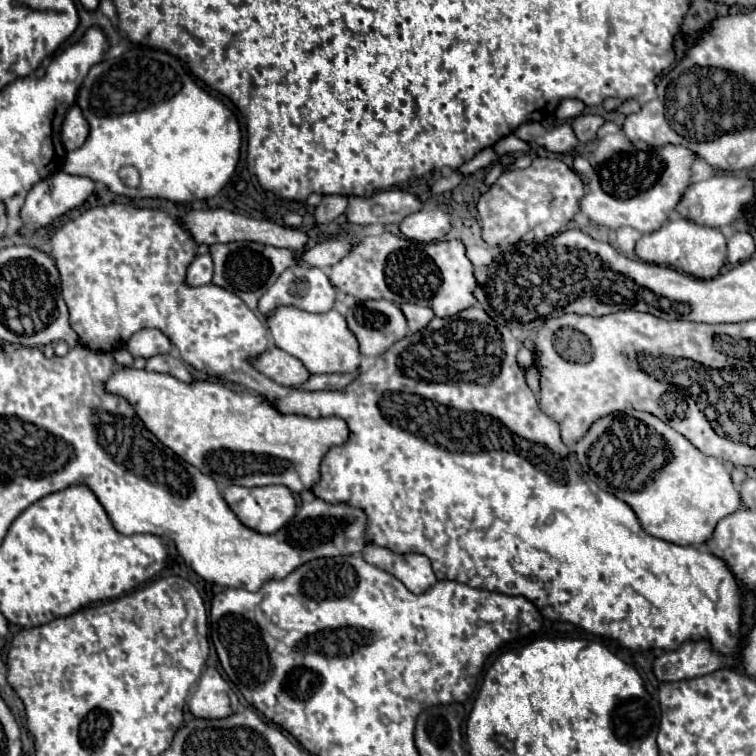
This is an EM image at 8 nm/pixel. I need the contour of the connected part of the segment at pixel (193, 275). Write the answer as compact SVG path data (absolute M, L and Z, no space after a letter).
M209 253L207 255L199 255L191 263L191 267L187 269L187 283L197 287L197 285L211 283L211 279L213 279L213 259L211 259Z

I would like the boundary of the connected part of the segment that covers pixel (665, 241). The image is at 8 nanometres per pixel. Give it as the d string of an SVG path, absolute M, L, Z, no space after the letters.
M685 217L671 219L659 231L643 235L635 245L635 253L639 259L655 265L667 265L699 279L711 279L719 275L719 269L725 263L725 251L727 251L727 241L719 229L697 225Z

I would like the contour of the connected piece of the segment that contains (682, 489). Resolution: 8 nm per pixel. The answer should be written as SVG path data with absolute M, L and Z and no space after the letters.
M627 409L623 413L617 411L597 419L577 441L575 455L589 479L597 483L603 491L625 501L635 511L641 527L649 535L667 539L671 543L703 545L711 537L715 523L741 507L741 499L729 477L729 469L719 459L701 453L671 425L663 423L647 411Z

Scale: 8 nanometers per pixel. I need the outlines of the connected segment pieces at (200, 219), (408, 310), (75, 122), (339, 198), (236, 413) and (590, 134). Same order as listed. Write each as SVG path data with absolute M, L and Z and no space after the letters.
M211 209L211 211L189 211L187 215L183 215L183 223L187 223L187 231L191 231L193 239L197 243L207 243L207 245L215 245L215 243L231 243L231 241L255 241L255 243L263 243L263 245L273 245L273 247L285 247L289 251L303 251L309 237L305 231L301 229L293 229L293 227L285 227L285 225L277 225L273 221L259 221L253 217L243 217L225 209Z
M401 303L399 309L403 311L403 315L407 317L407 323L409 323L409 331L415 333L415 331L421 331L435 315L429 307L419 307L419 305L411 305L411 303Z
M73 105L71 111L67 111L67 119L63 121L63 131L61 131L61 139L63 145L67 147L67 151L79 149L85 139L89 135L89 123L81 113L79 105Z
M325 195L315 211L317 223L331 223L339 215L343 215L347 209L347 197L343 195Z
M121 367L105 381L105 391L129 401L137 417L165 447L221 485L285 485L297 493L307 491L319 479L319 459L327 447L347 439L343 419L279 415L261 395L239 395L219 381L183 383L171 375Z
M579 115L577 119L573 119L573 131L581 143L587 143L597 137L597 129L603 123L605 119L599 115Z

